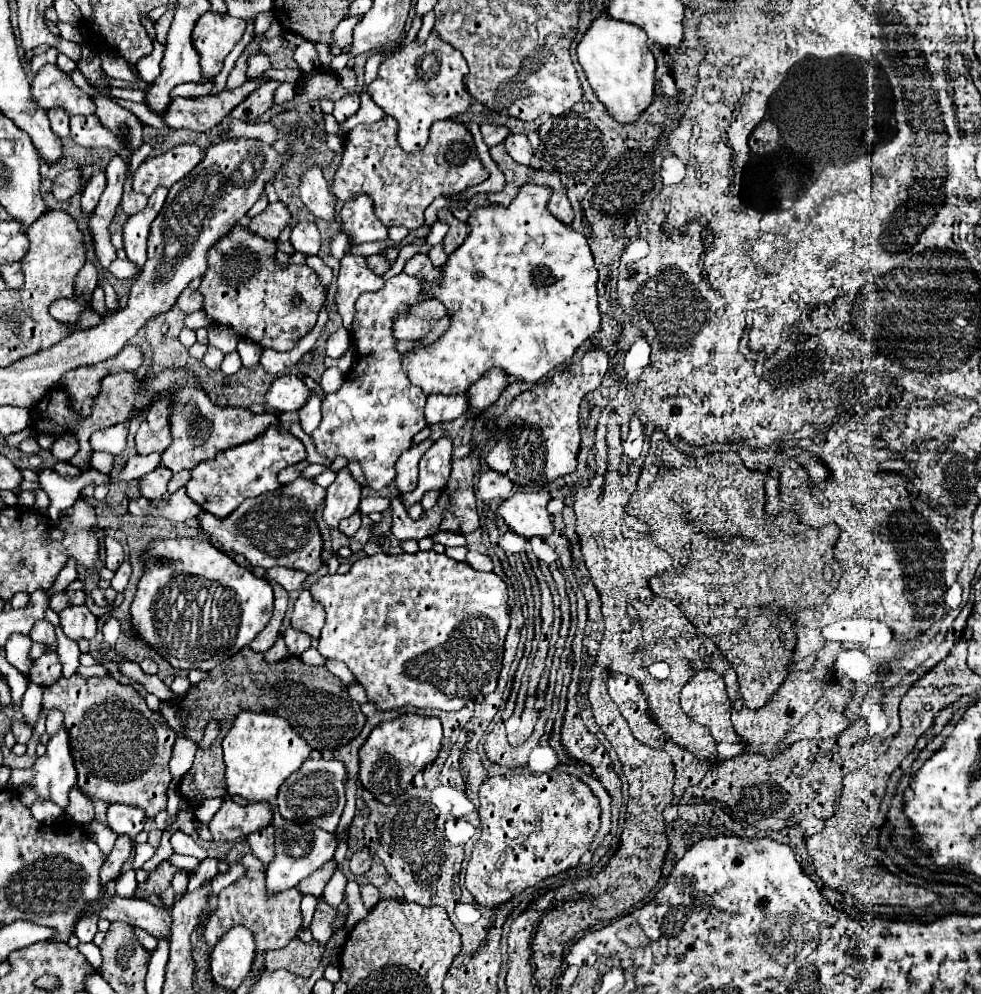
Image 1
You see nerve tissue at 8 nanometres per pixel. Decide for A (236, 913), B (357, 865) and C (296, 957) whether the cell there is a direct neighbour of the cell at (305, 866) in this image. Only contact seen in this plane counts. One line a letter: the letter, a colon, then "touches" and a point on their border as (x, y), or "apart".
A: touches (264, 886)
B: apart
C: apart

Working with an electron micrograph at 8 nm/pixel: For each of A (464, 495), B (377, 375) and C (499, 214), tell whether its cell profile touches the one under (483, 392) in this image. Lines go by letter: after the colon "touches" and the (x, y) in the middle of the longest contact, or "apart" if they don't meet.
A: apart
B: apart
C: touches (488, 371)

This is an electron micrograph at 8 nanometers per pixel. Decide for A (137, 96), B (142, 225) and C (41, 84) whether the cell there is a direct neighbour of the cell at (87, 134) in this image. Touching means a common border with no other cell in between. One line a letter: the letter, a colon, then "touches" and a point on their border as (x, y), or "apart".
A: apart
B: apart
C: touches (82, 114)

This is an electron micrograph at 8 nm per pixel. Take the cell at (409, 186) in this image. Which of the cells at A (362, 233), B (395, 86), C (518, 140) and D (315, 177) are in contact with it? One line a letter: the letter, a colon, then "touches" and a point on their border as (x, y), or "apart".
A: touches (372, 206)
B: touches (427, 138)
C: apart
D: touches (332, 194)

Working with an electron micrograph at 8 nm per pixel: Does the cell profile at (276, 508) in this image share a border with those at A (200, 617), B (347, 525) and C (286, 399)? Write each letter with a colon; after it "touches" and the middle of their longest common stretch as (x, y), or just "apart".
A: touches (226, 552)
B: apart
C: apart

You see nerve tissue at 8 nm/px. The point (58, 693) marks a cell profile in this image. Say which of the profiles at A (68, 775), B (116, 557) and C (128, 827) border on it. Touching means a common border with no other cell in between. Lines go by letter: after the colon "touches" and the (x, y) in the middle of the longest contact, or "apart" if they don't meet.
A: touches (71, 755)
B: apart
C: touches (131, 805)

